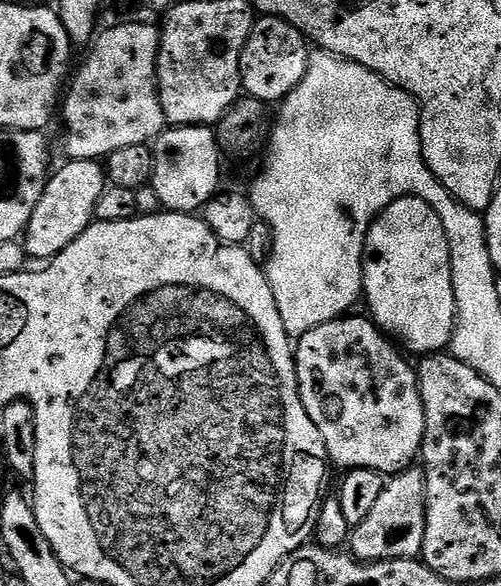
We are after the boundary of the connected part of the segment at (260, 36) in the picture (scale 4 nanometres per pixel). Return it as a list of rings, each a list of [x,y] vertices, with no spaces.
[[[261,16],[250,31],[250,39],[240,60],[240,88],[265,103],[279,103],[302,83],[310,56],[310,45],[303,33],[277,17]]]

